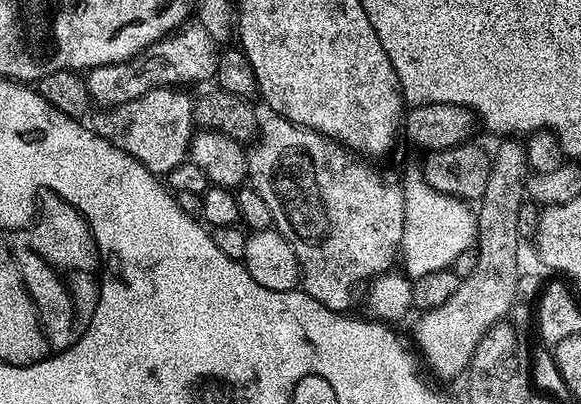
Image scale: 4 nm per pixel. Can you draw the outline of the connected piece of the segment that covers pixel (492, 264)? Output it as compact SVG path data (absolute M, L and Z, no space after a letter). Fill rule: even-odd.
M506 138L498 149L493 149L488 174L488 186L484 186L482 199L477 201L478 239L476 247L476 270L459 283L456 294L435 308L427 308L421 313L414 328L414 340L426 359L426 364L446 380L467 371L470 359L474 357L476 346L484 334L495 324L505 321L514 305L514 295L520 275L518 268L518 244L520 237L517 222L526 195L526 181L532 169L526 157L525 143L514 138Z

